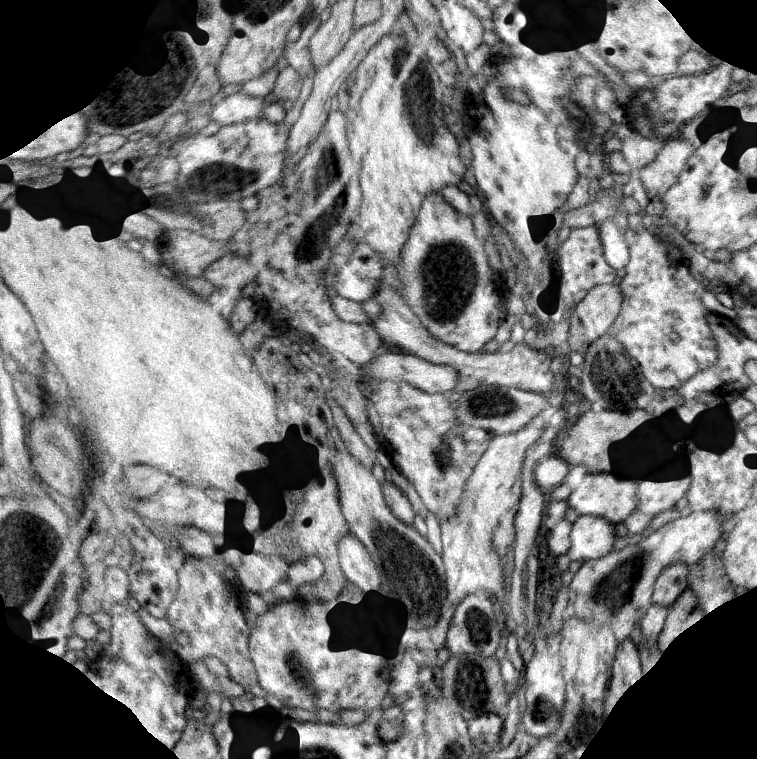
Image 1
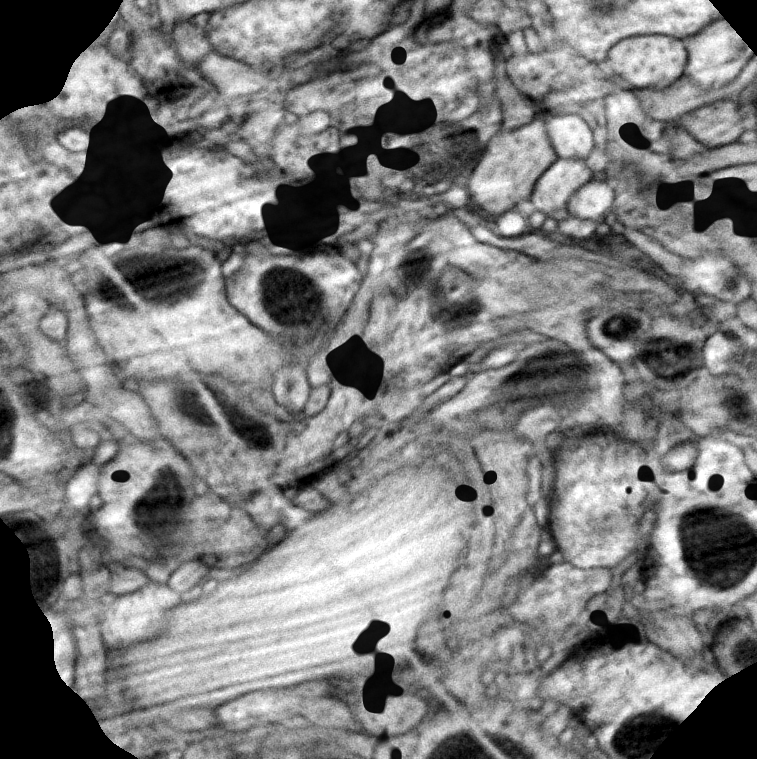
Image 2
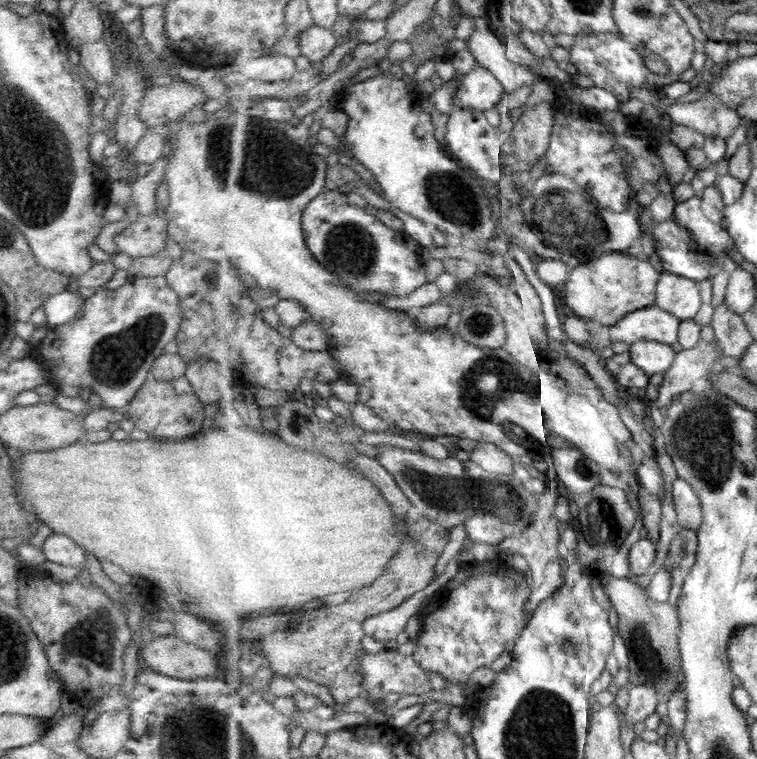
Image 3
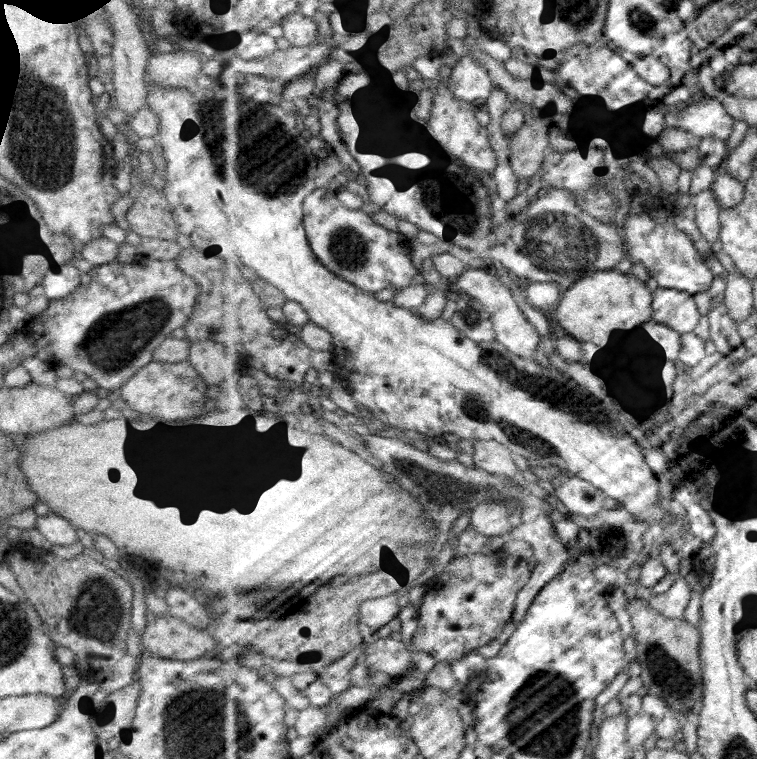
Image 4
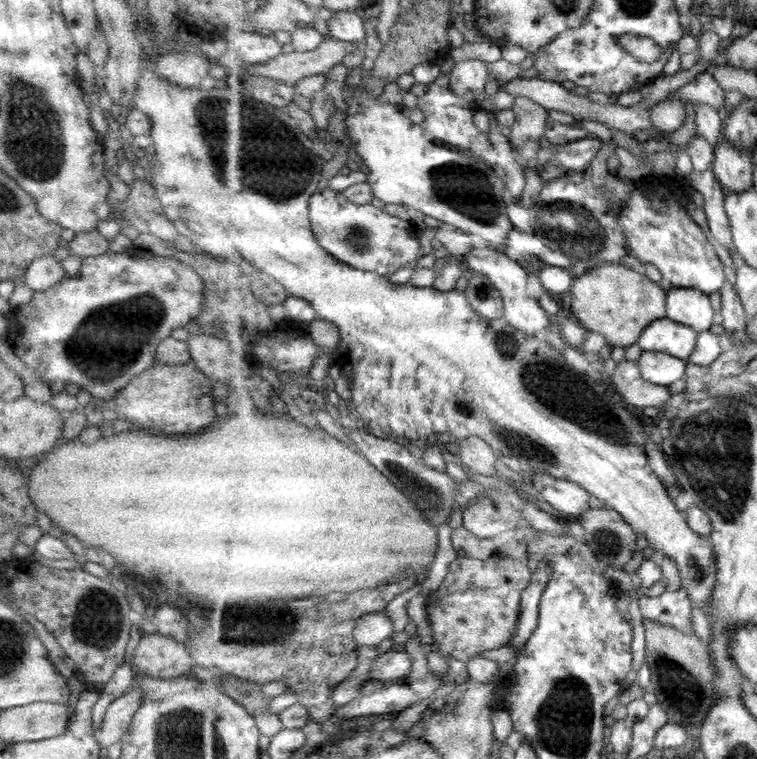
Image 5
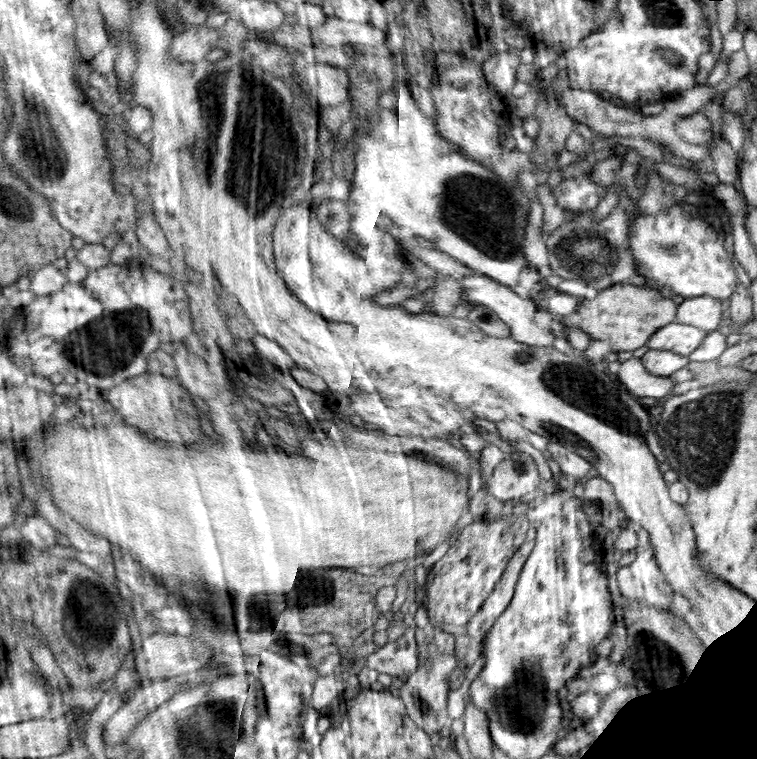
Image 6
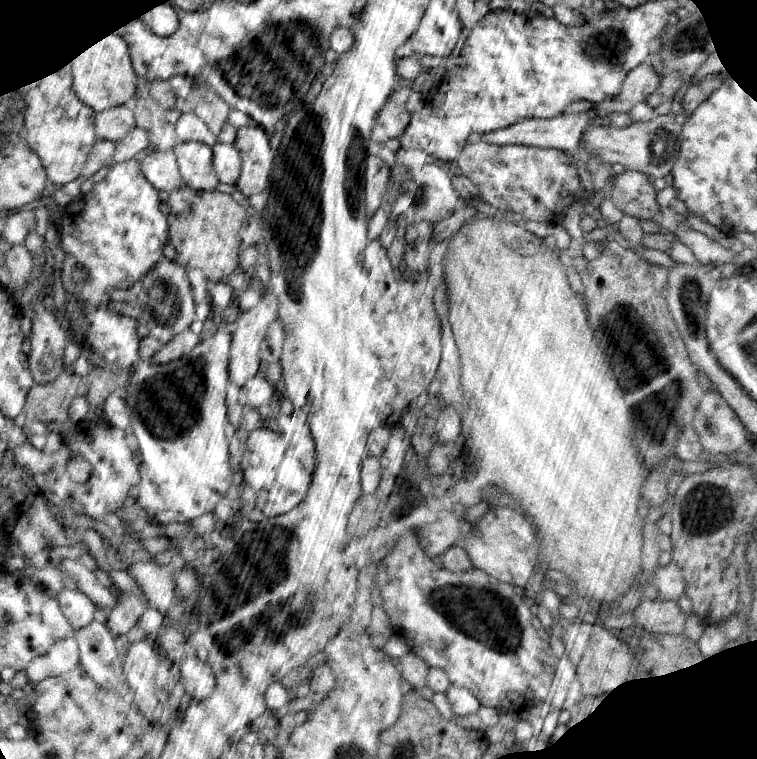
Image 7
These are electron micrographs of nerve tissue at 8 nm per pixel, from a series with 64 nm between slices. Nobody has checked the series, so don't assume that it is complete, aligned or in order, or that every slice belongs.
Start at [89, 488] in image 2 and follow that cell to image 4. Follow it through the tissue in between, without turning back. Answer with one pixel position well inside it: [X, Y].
[60, 281]

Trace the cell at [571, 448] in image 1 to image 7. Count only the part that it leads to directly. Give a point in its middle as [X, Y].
[204, 224]

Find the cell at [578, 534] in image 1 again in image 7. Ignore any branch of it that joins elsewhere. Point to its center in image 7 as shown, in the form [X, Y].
[226, 161]

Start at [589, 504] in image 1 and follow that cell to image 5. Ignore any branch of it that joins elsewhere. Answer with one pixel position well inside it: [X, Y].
[667, 335]

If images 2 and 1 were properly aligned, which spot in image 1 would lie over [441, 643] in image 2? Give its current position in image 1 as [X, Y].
[137, 496]

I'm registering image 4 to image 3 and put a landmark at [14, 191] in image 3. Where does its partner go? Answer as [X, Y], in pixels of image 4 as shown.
[19, 158]

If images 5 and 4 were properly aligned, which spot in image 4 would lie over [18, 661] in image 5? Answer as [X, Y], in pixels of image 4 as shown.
[17, 649]

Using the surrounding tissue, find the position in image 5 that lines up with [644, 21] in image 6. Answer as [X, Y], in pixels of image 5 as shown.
[615, 13]

